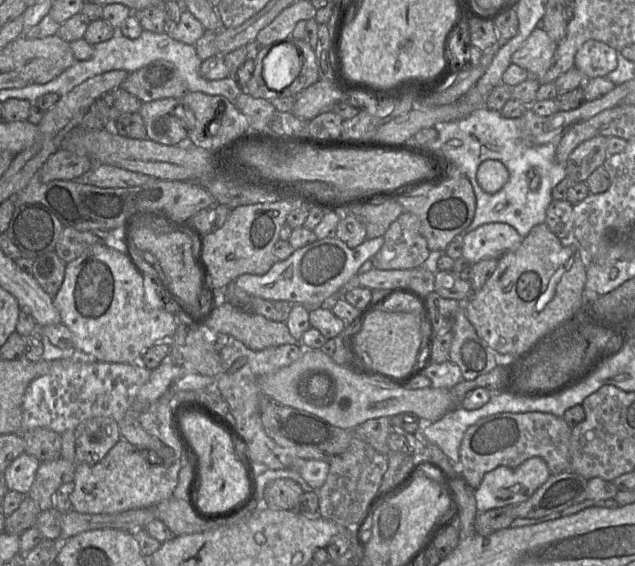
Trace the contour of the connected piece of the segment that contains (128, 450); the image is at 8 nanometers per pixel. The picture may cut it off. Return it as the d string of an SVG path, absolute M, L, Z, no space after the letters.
M188 373L178 379L163 396L150 406L148 410L143 411L138 415L127 415L135 416L145 431L157 437L165 445L173 449L173 462L164 462L160 456L157 457L154 452L150 452L151 450L149 450L150 457L146 459L138 450L138 446L134 446L124 439L121 439L101 461L95 464L76 464L73 477L74 489L70 496L72 510L84 514L114 514L138 508L153 507L167 499L170 499L178 485L180 469L186 462L185 448L171 427L170 414L171 399L173 397L172 394L181 391L204 390L215 383L216 378L214 377L205 376L200 373Z

